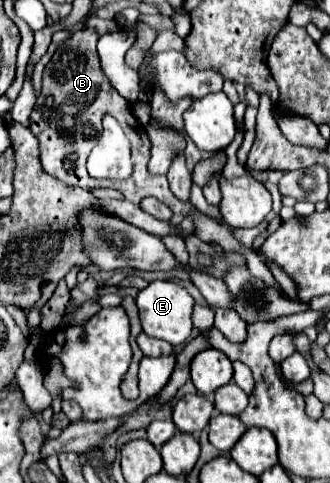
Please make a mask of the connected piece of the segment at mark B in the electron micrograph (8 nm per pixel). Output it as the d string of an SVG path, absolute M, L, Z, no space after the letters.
M83 27L75 31L65 43L61 43L53 55L53 59L47 63L43 73L43 89L37 97L35 109L29 117L29 127L33 129L33 135L41 143L41 165L51 175L57 177L61 183L69 187L83 187L83 189L95 189L105 187L105 181L93 181L85 170L85 161L89 155L89 149L97 143L97 137L101 133L101 117L105 113L111 113L119 125L123 127L127 139L131 141L131 155L133 155L133 177L129 181L107 181L111 189L117 189L125 195L127 201L139 205L143 197L155 197L161 203L165 203L173 213L187 215L189 211L195 211L193 205L177 201L173 197L171 189L167 187L167 177L157 177L147 171L151 141L147 137L145 125L137 121L133 115L133 109L129 101L125 101L107 81L105 73L99 65L97 55L97 29Z

